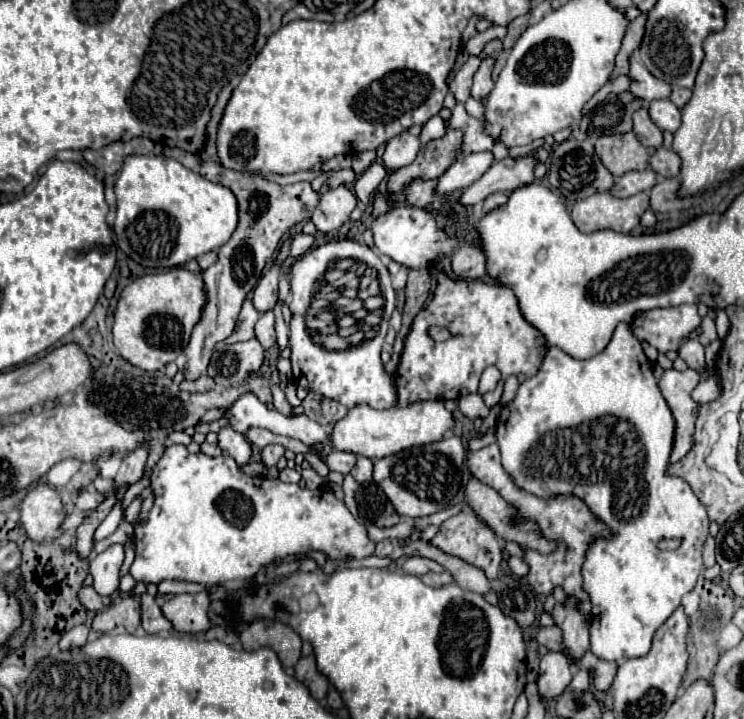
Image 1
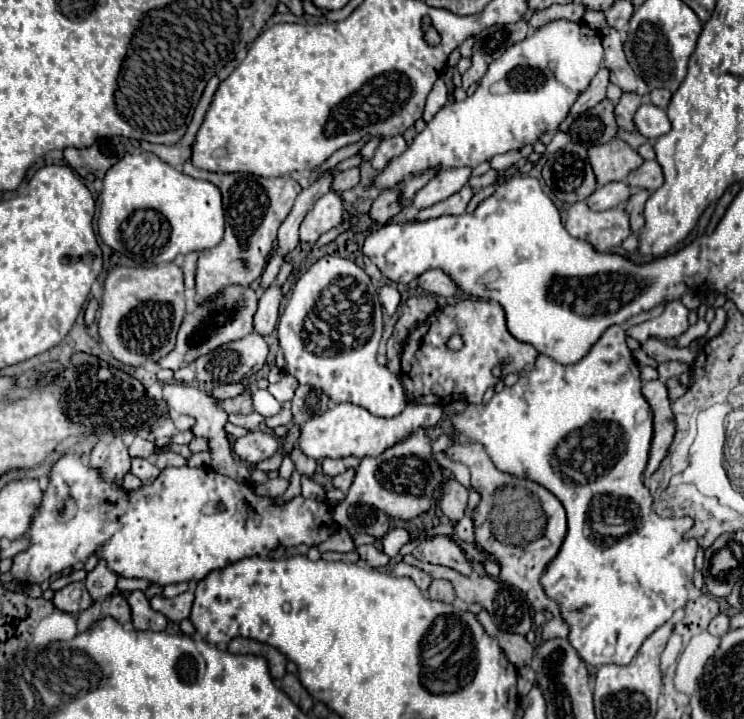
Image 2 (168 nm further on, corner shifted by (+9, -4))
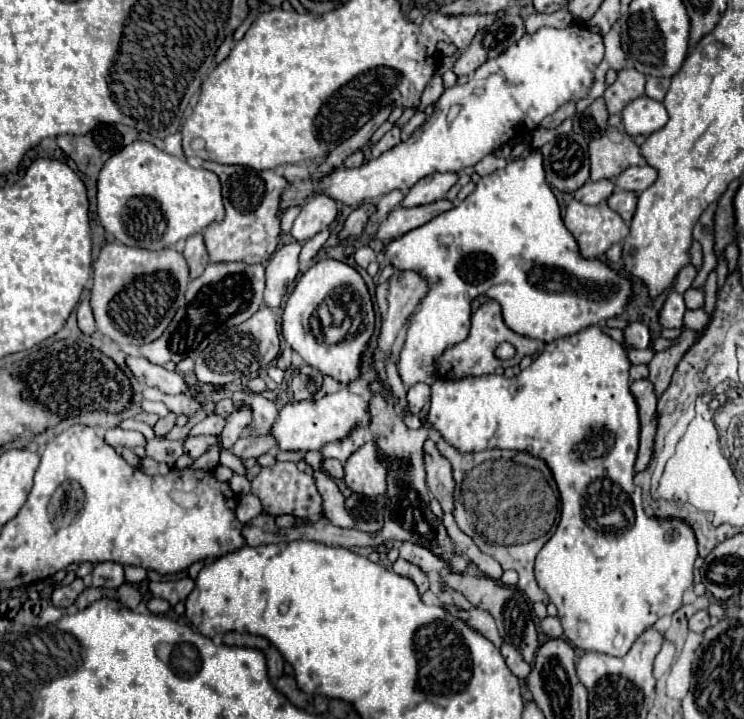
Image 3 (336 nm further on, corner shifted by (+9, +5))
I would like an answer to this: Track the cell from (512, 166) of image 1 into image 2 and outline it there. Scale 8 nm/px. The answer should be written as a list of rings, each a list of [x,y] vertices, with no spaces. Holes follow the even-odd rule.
[[[464,186],[460,192],[456,192],[454,196],[430,206],[430,208],[424,208],[420,210],[412,220],[430,220],[430,218],[438,218],[438,216],[444,216],[444,214],[464,214],[464,208],[466,204],[470,202],[472,198],[472,188],[470,186]]]

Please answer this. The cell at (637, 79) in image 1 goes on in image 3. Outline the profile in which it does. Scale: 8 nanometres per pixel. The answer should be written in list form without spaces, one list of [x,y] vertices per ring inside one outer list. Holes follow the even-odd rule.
[[[612,29],[608,35],[604,35],[604,45],[606,45],[604,59],[602,59],[602,63],[598,65],[598,69],[596,69],[596,81],[598,81],[598,83],[604,83],[604,75],[606,75],[608,69],[622,71],[622,69],[628,67],[626,53],[624,53],[622,47],[620,47],[620,35],[618,35],[616,29]]]

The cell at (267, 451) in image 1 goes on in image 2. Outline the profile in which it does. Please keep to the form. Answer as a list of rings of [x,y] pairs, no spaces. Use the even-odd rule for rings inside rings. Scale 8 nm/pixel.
[[[256,430],[256,432],[250,432],[242,438],[238,438],[232,448],[232,452],[240,460],[244,460],[252,466],[270,458],[276,450],[278,450],[278,438],[274,436],[274,432],[262,432],[262,430]]]

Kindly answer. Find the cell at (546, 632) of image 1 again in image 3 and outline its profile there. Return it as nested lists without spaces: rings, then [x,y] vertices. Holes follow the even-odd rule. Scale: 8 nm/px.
[[[472,607],[472,609],[468,609],[468,611],[460,611],[458,615],[460,615],[460,619],[464,619],[472,629],[476,629],[476,631],[480,631],[484,637],[488,637],[496,647],[502,645],[502,637],[500,637],[500,633],[498,633],[498,627],[496,627],[496,623],[494,623],[494,619],[492,619],[492,615],[490,615],[488,611],[478,609],[478,607]]]

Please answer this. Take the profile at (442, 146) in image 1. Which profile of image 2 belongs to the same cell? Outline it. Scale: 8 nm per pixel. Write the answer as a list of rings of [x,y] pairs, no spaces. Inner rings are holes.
[[[384,190],[378,194],[378,198],[374,200],[368,216],[378,224],[384,226],[392,216],[396,216],[400,212],[400,202],[398,202],[398,190]]]

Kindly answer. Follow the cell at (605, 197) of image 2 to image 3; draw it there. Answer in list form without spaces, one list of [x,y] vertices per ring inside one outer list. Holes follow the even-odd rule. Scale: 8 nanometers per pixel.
[[[602,179],[602,181],[588,181],[584,183],[584,187],[580,187],[574,197],[584,203],[584,205],[598,205],[602,201],[606,201],[612,193],[614,193],[614,181],[610,179]]]

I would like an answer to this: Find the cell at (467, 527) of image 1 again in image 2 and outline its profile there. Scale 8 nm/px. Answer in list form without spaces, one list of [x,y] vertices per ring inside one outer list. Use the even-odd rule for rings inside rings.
[[[436,536],[432,540],[422,542],[420,546],[412,550],[412,556],[424,562],[430,562],[430,564],[452,568],[464,576],[470,576],[472,572],[472,566],[466,560],[466,554],[462,552],[462,548],[444,536]]]

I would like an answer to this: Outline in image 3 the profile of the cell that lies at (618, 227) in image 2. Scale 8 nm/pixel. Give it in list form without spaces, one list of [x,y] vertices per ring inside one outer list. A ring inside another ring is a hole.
[[[572,199],[566,207],[566,227],[576,237],[582,257],[602,257],[612,243],[620,243],[630,233],[624,219],[606,203],[584,205]]]

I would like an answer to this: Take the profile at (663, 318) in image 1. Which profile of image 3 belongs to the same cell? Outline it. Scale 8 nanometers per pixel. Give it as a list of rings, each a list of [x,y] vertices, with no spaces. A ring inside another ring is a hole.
[[[672,291],[672,293],[666,297],[662,309],[658,311],[658,323],[660,323],[662,327],[666,327],[666,329],[680,329],[680,327],[682,327],[682,317],[684,317],[684,313],[686,313],[686,307],[684,307],[682,295],[676,293],[676,291]]]

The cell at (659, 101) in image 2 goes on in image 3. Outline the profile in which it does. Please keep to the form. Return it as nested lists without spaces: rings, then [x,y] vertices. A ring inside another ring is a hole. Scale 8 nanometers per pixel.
[[[650,77],[648,83],[646,83],[646,95],[650,99],[656,99],[656,101],[662,101],[668,93],[668,87],[670,87],[670,81],[668,79],[660,79],[660,77]]]

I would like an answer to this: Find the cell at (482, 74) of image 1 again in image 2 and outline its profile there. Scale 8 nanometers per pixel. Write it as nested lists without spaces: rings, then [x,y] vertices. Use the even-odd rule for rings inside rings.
[[[520,20],[516,24],[498,24],[486,28],[478,36],[474,36],[472,66],[462,74],[462,88],[468,90],[470,84],[476,84],[486,74],[486,68],[492,62],[492,54],[502,54],[512,44],[524,40],[526,34],[528,34],[528,22]]]

